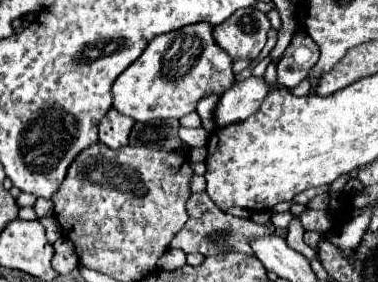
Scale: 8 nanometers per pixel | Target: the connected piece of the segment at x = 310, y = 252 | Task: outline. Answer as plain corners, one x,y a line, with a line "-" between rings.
294,217
294,219
292,219
292,223
290,223
290,227
288,227
286,241
288,241
288,245
290,245
292,249
300,251
306,259
314,259
314,257
316,257
316,251
314,251
314,249
310,249
310,247
304,243
302,235
304,235
304,229
302,229
302,225
300,225
298,217

